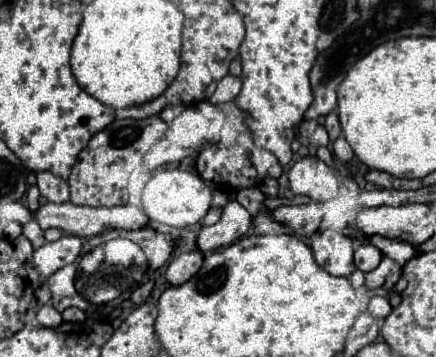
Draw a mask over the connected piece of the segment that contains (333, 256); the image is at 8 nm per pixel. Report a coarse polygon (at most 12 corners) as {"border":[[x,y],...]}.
{"border":[[322,230],[310,242],[314,260],[332,276],[350,276],[354,240]]}

